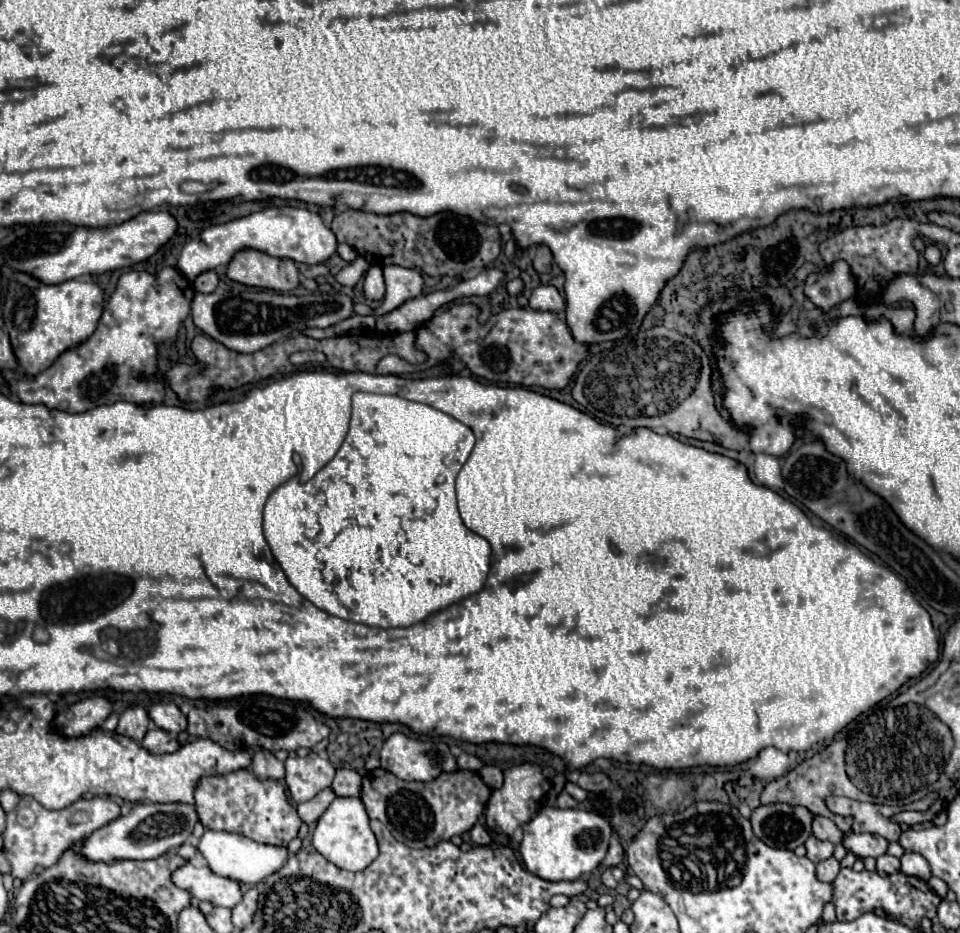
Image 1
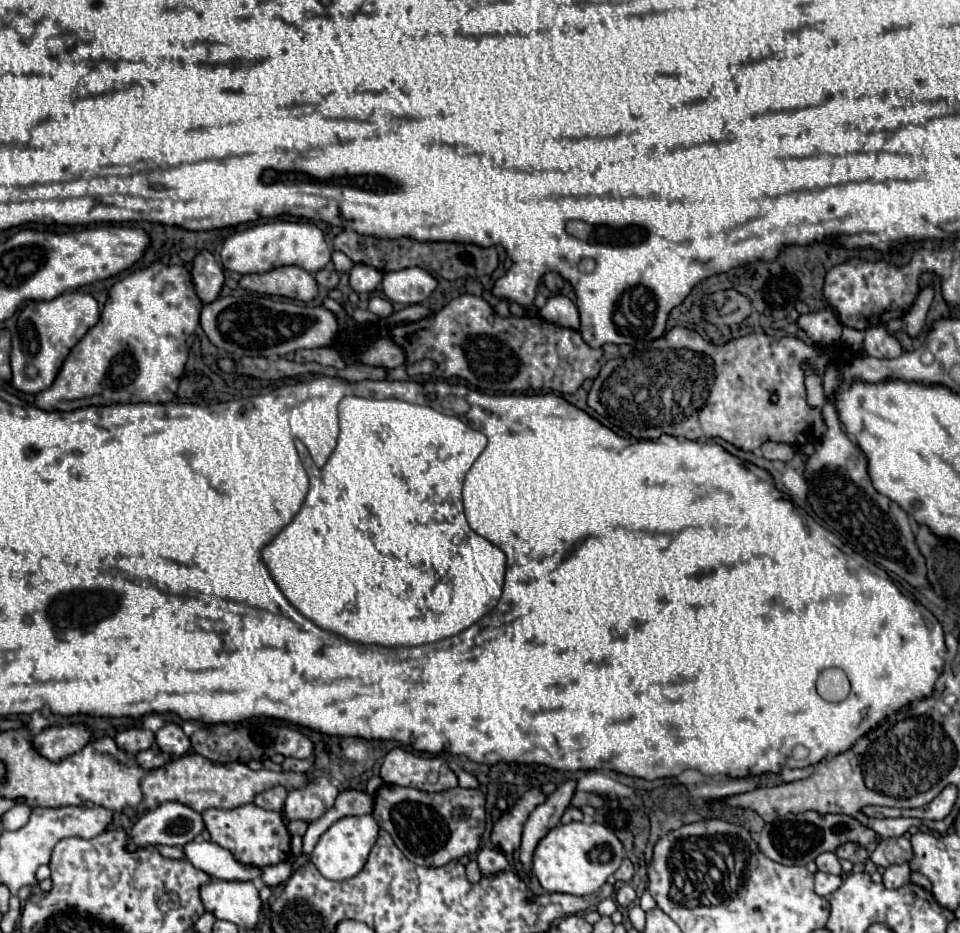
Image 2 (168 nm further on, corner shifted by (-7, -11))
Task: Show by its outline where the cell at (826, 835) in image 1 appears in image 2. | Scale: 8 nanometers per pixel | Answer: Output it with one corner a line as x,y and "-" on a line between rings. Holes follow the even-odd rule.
843,844
843,848
839,848
835,854
839,858
845,858
845,860
853,862
855,866
857,864
865,864
865,860
869,858
869,852
863,846
859,846
859,844

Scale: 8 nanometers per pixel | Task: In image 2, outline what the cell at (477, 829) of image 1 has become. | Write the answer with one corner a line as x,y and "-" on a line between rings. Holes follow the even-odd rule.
481,848
477,852
477,864
479,864
481,874
487,878
493,878
495,874
499,874
507,868
505,856
495,848

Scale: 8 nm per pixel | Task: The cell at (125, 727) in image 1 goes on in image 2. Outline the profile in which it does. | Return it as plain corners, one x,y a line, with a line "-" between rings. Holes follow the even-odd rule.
129,728
129,730
123,730
115,736
117,748
125,750
131,756
135,756
141,750
147,750
153,744
153,740
155,740
153,732
141,730
141,728

